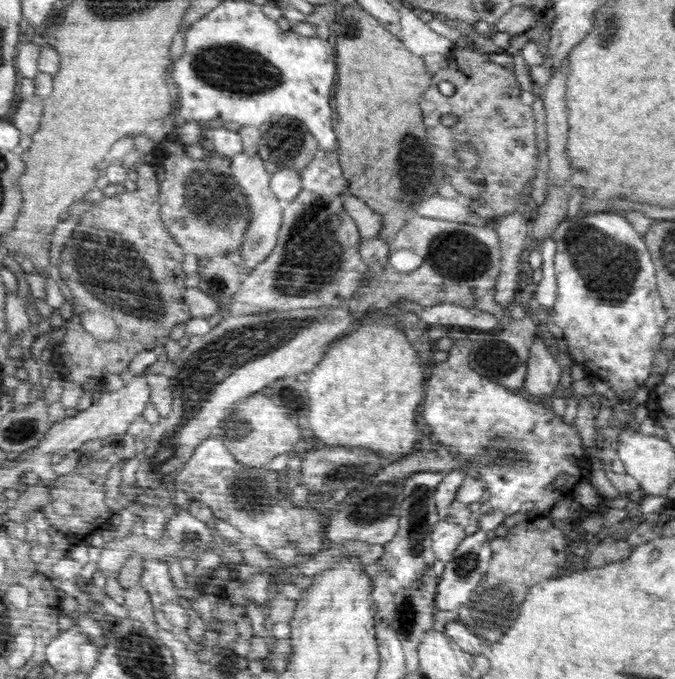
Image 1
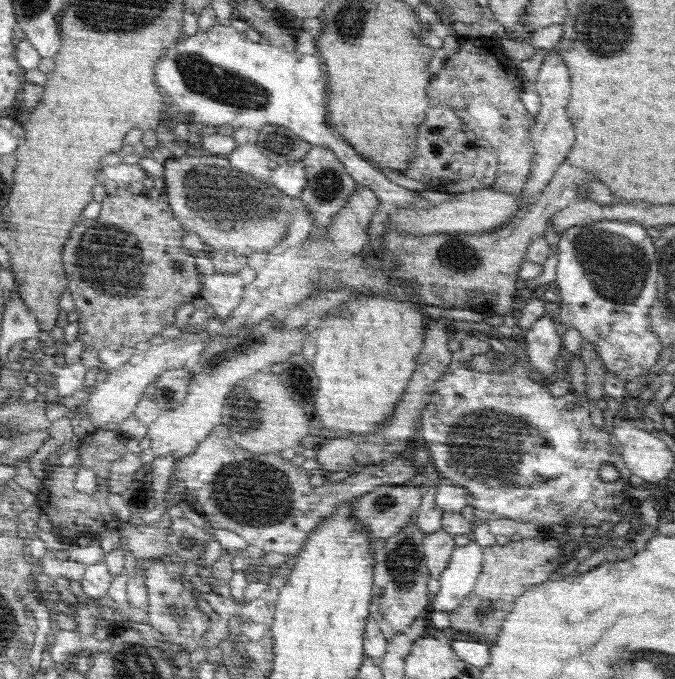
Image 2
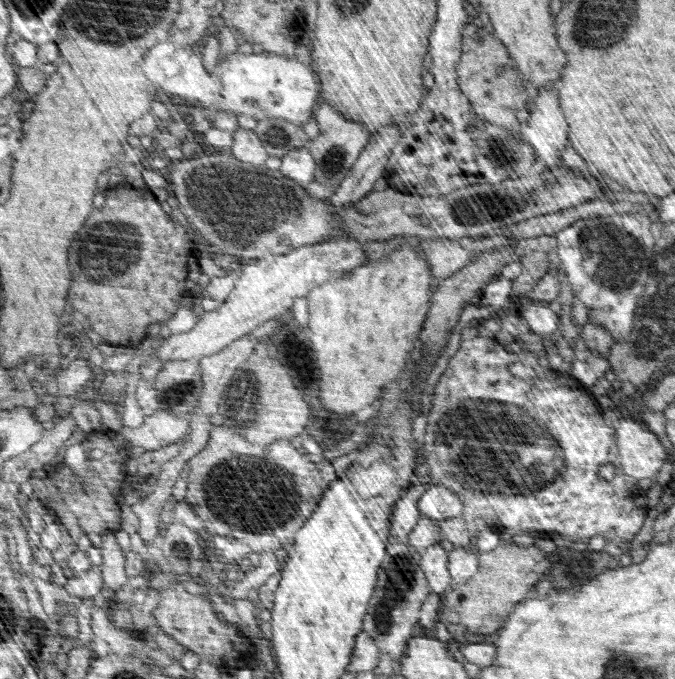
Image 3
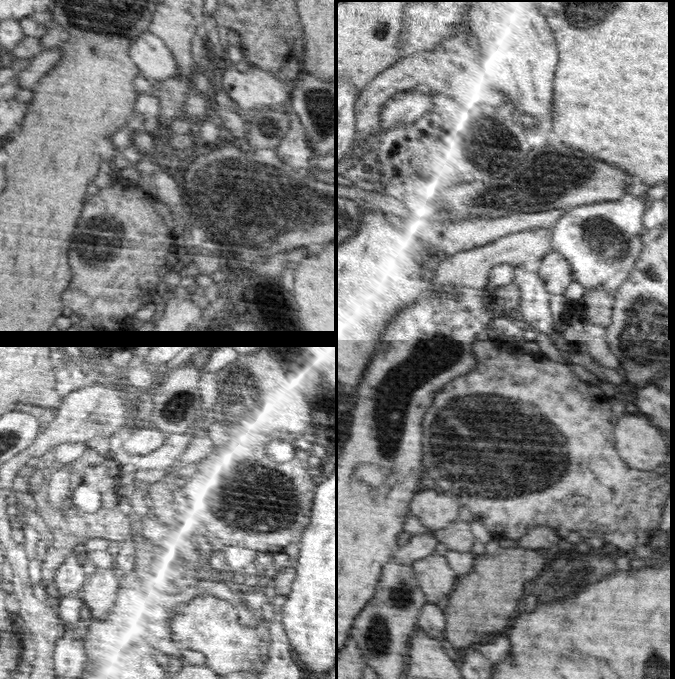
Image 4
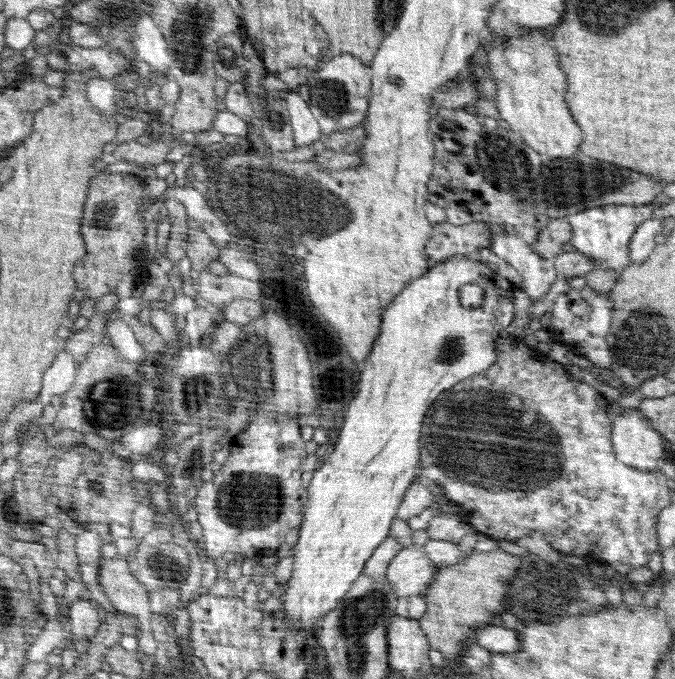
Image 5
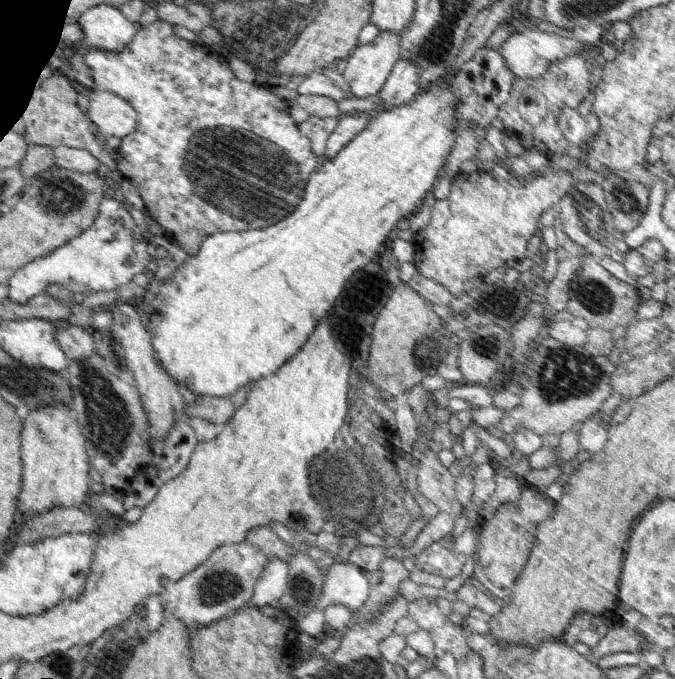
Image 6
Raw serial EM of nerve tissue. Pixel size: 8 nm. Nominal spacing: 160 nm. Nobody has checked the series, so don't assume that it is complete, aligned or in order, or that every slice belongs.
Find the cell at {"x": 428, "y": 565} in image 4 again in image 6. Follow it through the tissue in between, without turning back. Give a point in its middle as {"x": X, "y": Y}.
{"x": 368, "y": 66}

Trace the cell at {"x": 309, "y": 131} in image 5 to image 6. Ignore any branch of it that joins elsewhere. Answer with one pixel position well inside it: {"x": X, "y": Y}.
{"x": 269, "y": 588}

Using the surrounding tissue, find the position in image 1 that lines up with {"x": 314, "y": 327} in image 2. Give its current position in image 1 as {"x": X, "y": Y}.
{"x": 309, "y": 335}

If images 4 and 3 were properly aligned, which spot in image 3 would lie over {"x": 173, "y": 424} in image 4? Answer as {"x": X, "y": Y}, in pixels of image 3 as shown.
{"x": 181, "y": 412}

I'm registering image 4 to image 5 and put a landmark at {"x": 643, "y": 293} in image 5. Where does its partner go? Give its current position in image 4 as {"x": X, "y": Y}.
{"x": 643, "y": 291}

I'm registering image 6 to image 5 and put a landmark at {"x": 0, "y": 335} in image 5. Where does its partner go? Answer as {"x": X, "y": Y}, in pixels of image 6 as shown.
{"x": 653, "y": 476}

